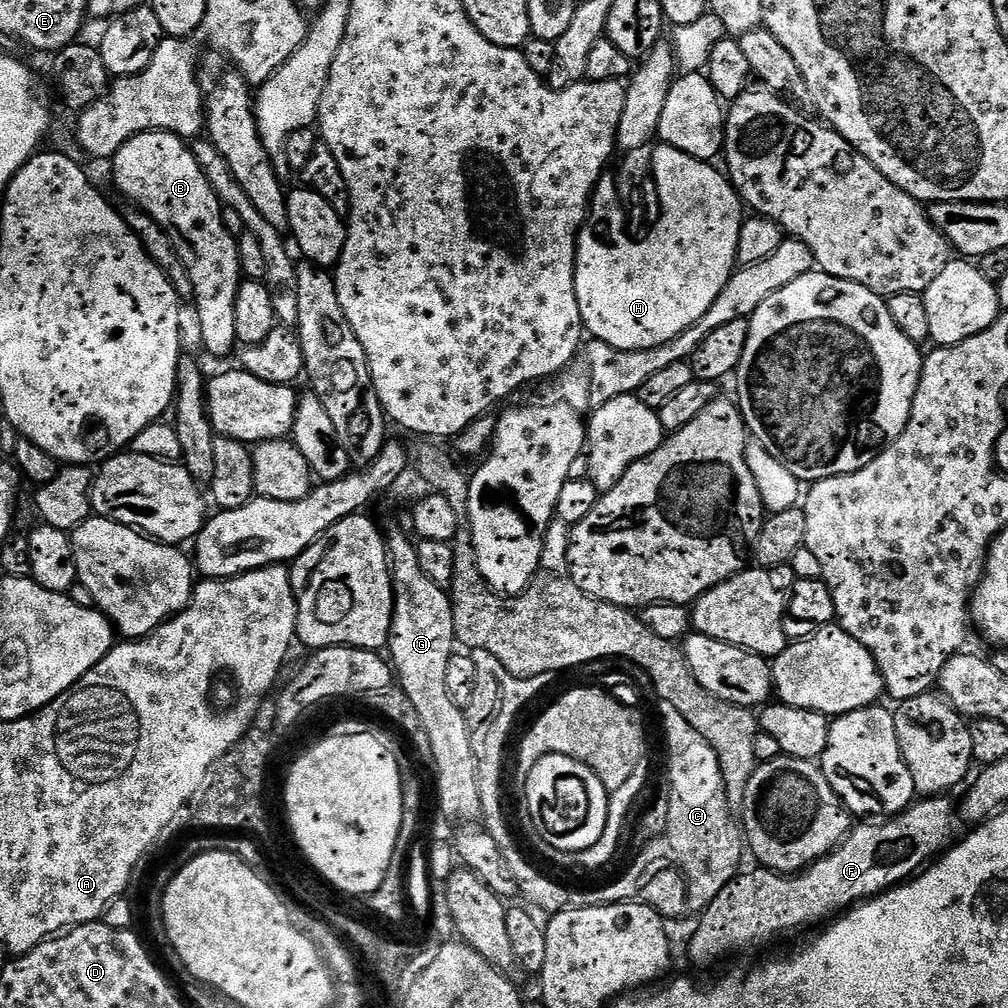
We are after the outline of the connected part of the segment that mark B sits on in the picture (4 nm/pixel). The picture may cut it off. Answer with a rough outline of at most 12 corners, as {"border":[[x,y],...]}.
{"border":[[130,138],[120,192],[174,242],[200,340],[237,347],[240,246],[191,147]]}

